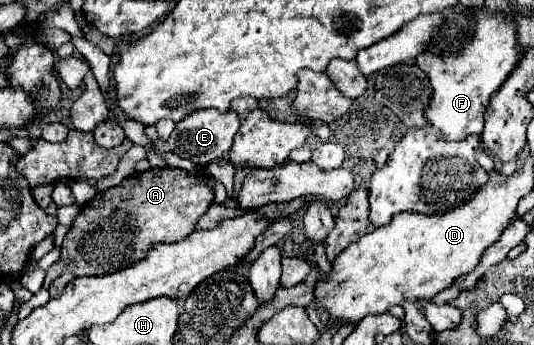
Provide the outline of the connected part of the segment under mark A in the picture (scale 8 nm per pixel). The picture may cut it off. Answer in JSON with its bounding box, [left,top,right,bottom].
[45,167,215,285]

